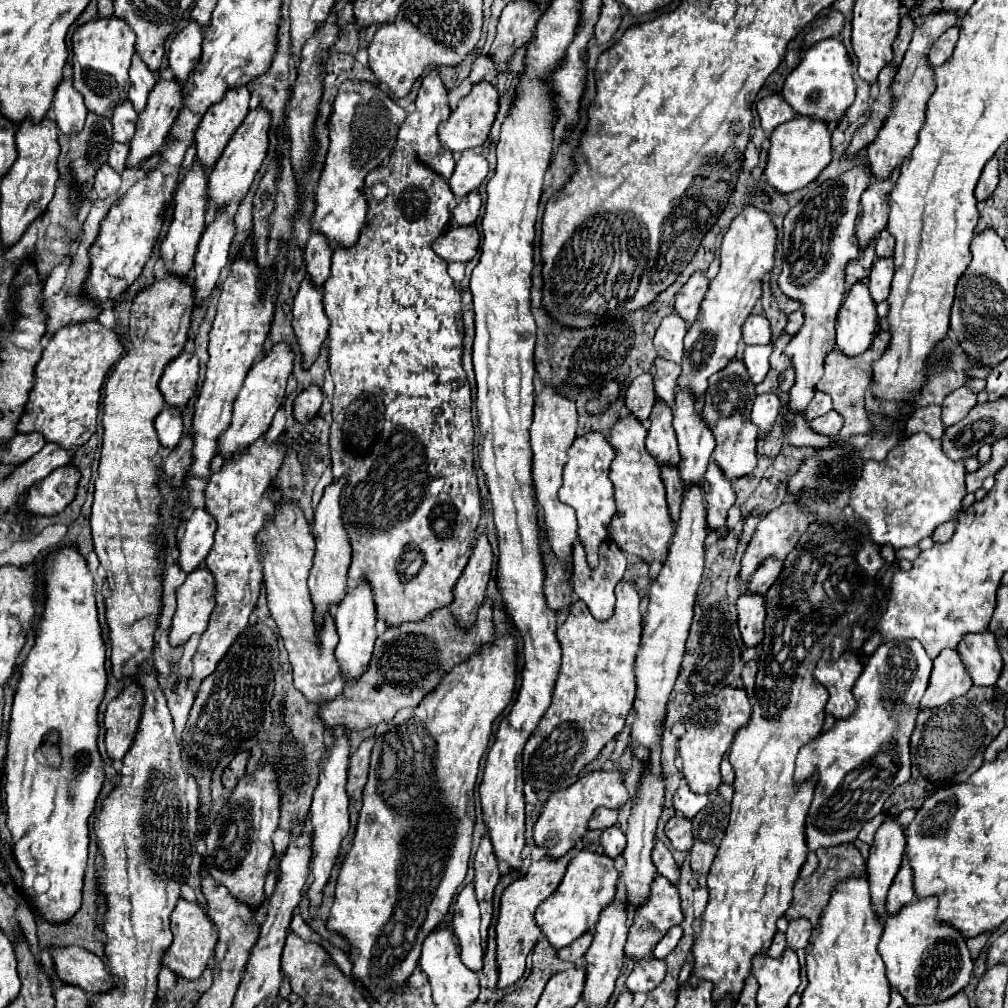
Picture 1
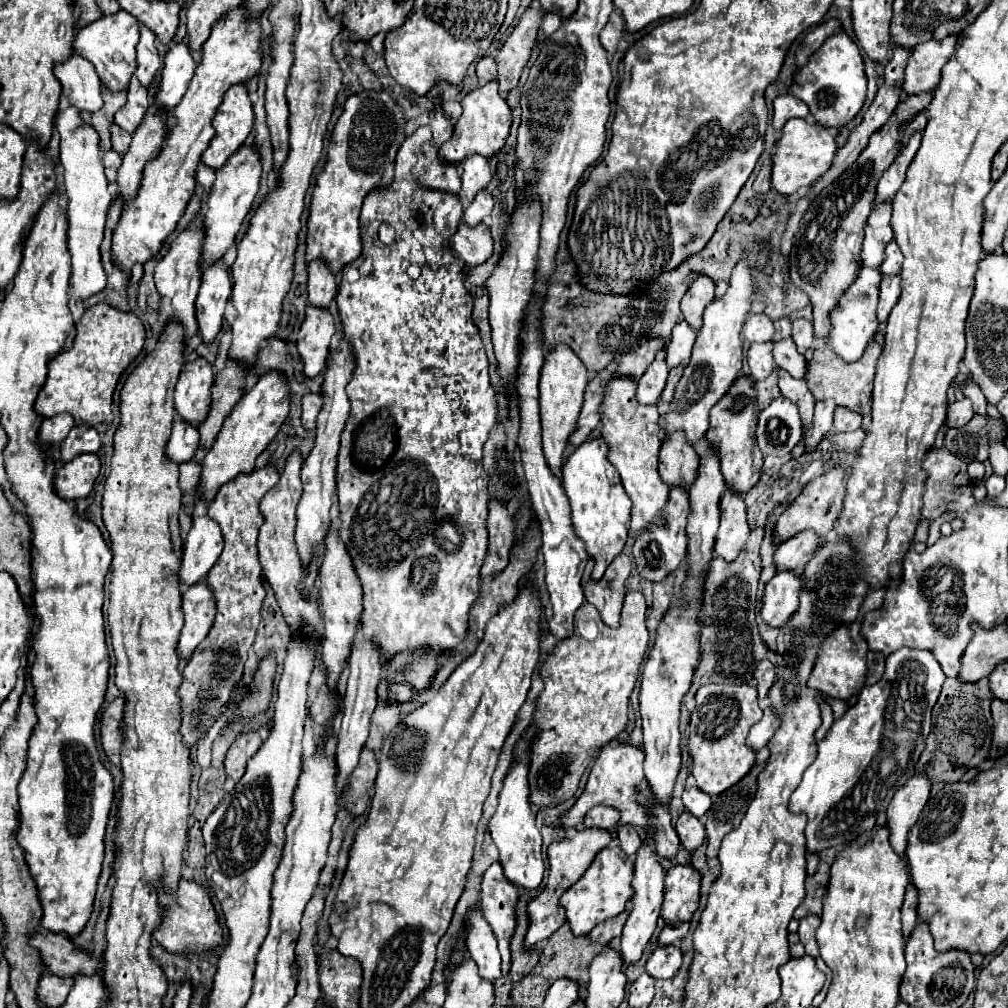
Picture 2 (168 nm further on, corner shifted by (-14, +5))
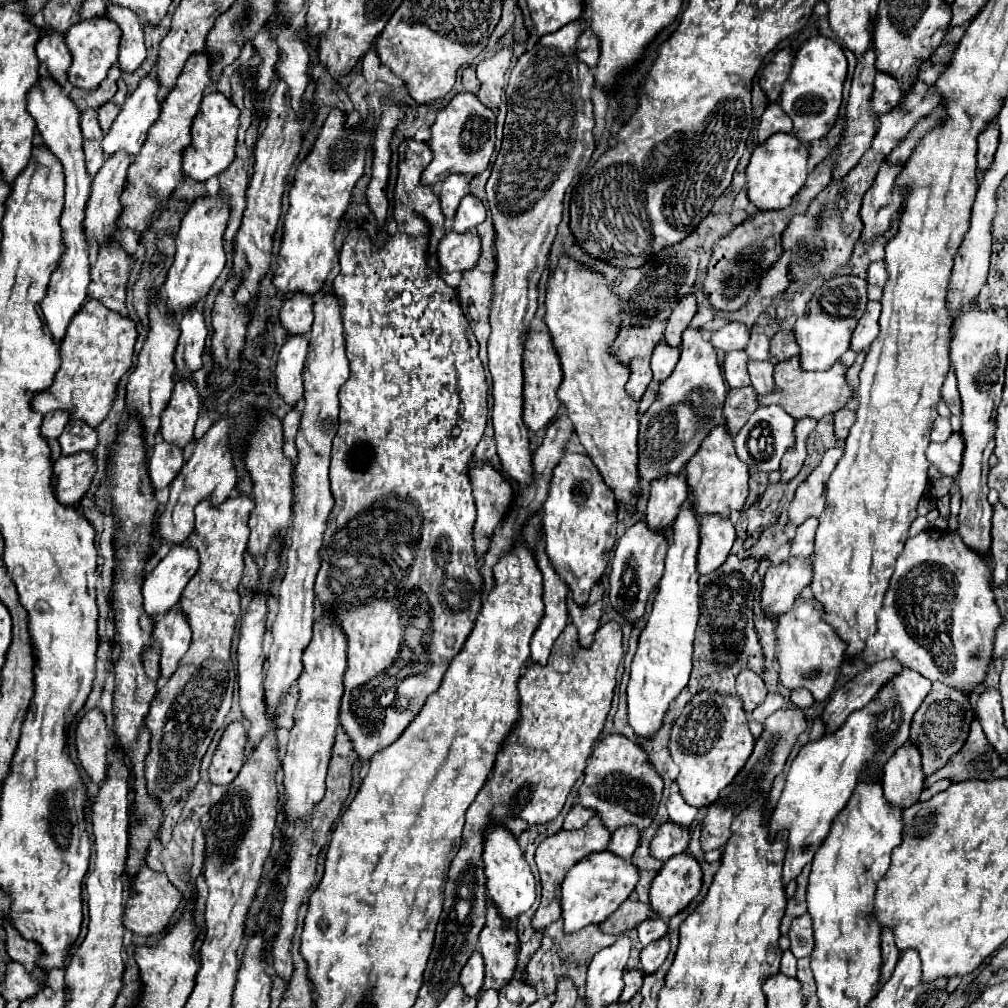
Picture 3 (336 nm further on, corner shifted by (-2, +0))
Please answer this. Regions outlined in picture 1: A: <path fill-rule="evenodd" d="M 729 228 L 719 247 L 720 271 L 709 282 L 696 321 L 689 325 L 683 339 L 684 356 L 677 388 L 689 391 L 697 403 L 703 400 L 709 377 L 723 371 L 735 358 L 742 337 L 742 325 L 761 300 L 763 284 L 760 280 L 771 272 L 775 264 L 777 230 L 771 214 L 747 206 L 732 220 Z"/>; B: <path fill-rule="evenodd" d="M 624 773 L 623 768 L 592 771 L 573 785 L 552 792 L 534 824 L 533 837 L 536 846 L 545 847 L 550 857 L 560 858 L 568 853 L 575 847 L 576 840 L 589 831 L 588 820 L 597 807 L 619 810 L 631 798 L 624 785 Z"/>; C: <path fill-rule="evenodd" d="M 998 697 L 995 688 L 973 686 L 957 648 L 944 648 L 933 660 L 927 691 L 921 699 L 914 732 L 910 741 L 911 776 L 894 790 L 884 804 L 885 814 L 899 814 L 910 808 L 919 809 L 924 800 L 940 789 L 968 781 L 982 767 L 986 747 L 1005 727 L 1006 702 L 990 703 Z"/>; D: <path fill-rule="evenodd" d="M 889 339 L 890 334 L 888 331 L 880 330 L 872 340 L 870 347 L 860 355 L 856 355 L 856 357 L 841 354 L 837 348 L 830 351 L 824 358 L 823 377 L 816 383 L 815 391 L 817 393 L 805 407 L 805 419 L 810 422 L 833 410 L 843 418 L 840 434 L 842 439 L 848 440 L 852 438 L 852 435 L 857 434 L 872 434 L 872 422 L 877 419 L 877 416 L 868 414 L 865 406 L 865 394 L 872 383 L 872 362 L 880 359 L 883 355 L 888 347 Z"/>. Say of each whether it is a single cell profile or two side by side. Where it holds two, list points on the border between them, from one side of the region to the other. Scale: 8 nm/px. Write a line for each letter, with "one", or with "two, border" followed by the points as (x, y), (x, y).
A: one
B: one
C: two, border (973, 686), (962, 696), (956, 697), (942, 705), (924, 707), (921, 710)
D: two, border (817, 391), (824, 392), (831, 399), (833, 409)

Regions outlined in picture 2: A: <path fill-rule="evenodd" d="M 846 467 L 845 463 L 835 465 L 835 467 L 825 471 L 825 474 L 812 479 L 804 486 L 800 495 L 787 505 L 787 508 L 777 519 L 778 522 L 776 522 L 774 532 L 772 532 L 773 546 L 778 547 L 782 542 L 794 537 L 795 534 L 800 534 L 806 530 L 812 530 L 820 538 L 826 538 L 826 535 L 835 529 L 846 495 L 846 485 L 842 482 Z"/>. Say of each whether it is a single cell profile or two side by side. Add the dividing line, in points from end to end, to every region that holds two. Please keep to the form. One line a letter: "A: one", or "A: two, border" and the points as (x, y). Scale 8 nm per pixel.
A: one

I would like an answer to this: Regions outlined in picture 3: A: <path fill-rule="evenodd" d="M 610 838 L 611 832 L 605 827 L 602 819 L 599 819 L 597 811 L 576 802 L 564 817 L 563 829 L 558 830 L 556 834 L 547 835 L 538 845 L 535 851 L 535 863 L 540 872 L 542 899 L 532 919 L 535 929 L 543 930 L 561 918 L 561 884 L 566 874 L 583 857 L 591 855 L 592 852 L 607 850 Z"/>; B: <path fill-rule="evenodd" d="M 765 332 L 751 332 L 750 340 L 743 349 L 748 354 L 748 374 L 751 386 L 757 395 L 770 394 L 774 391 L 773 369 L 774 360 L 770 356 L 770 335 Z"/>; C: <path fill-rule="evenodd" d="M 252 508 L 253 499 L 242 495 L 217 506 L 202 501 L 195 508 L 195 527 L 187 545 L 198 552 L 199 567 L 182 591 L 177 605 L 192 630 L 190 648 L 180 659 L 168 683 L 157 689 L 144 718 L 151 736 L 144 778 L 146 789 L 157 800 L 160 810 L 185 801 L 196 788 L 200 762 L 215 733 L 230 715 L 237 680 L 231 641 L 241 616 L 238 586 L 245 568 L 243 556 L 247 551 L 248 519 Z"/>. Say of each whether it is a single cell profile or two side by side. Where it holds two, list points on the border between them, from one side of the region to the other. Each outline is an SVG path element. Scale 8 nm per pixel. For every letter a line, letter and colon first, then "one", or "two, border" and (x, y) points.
A: two, border (596, 815), (578, 828), (563, 828)
B: two, border (748, 358), (761, 361), (773, 362)
C: one

